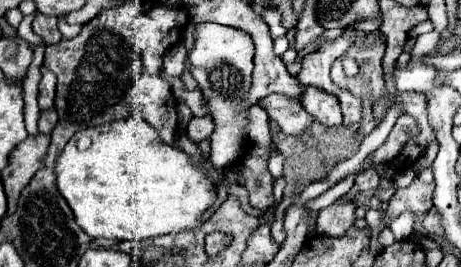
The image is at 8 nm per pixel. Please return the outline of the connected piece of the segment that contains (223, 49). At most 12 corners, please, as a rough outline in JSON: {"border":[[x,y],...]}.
{"border":[[214,22],[196,26],[192,76],[220,146],[216,168],[244,156],[254,42]]}

